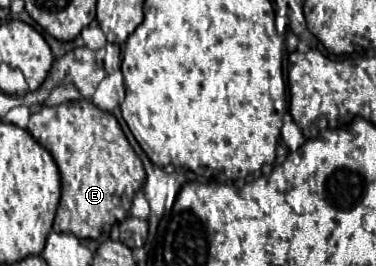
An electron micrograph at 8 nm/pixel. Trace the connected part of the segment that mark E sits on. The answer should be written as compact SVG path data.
M87 99L67 101L53 107L43 105L37 113L31 115L27 129L53 155L61 173L61 203L53 223L55 231L73 233L79 239L97 239L103 227L111 227L126 218L125 209L129 209L135 193L145 183L145 171L141 159L129 145L123 129L119 127L117 119L111 113L101 111Z

